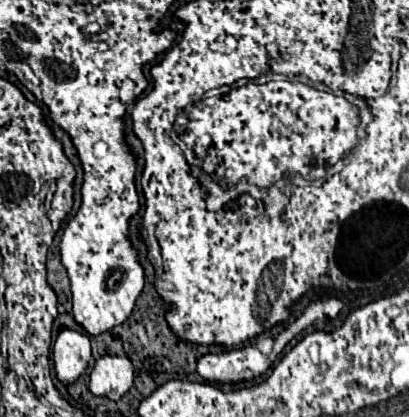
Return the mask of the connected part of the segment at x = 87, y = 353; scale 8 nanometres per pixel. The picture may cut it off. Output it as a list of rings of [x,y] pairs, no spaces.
[[[61,330],[53,346],[53,362],[57,378],[65,384],[77,380],[91,360],[91,340],[77,330]]]

